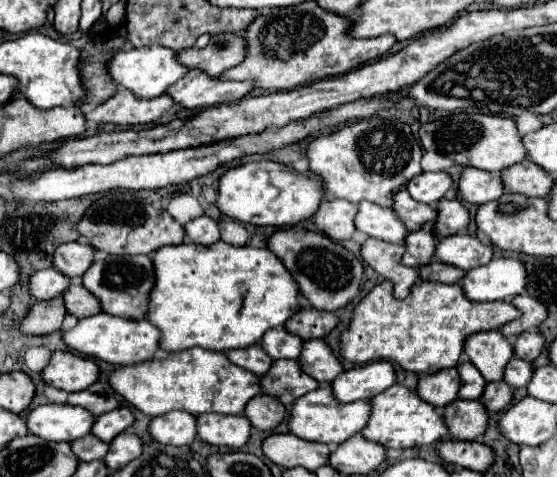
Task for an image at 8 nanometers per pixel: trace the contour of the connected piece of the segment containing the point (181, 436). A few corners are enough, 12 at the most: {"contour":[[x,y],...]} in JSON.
{"contour":[[168,412],[150,420],[154,442],[190,446],[196,418]]}

